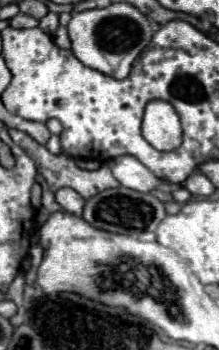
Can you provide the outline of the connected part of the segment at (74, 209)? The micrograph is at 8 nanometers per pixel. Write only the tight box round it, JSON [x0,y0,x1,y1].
[56,189,86,215]

